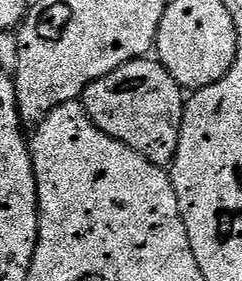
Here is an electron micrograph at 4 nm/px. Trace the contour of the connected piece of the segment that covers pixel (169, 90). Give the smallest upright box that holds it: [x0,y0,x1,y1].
[80,59,184,169]

